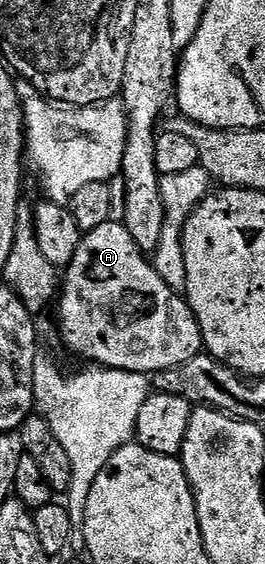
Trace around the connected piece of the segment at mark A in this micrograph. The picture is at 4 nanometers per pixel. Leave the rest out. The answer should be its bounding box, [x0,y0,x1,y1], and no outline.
[57,221,202,375]

